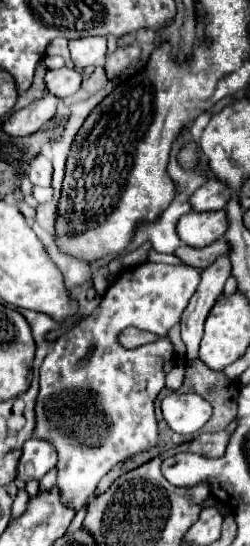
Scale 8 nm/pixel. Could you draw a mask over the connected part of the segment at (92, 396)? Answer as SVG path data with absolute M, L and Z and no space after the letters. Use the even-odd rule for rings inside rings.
M144 262L134 266L130 272L122 268L120 276L104 292L98 308L82 320L78 326L64 332L50 348L44 364L40 366L40 394L36 402L36 438L50 440L58 450L58 488L62 490L62 502L72 508L82 508L86 498L96 490L100 478L118 462L132 454L144 452L156 444L158 428L154 418L154 400L164 388L164 376L174 366L174 348L168 342L168 330L180 322L188 298L194 294L200 282L200 270L184 264L152 264ZM134 326L158 334L158 340L138 348L124 348L118 336L124 328ZM96 346L92 358L82 362L88 348Z

